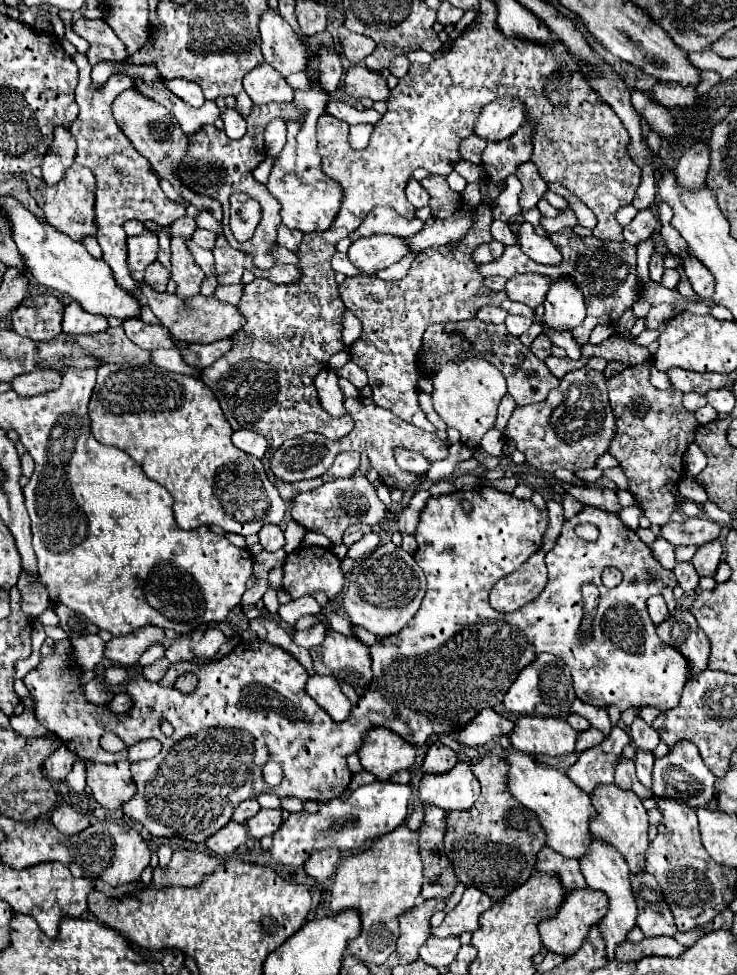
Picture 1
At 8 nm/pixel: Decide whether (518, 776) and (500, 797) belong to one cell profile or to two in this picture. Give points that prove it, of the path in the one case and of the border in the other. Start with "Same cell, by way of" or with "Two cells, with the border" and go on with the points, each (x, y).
Two cells, with the border (504, 755), (509, 768), (509, 791), (521, 805), (524, 805), (539, 818), (540, 824), (546, 833), (547, 846)

